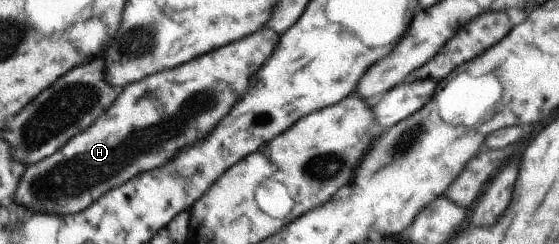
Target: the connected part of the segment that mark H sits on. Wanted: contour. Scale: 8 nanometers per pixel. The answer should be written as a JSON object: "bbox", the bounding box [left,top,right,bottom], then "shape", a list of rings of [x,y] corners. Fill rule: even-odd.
{"bbox":[16,27,281,217],"shape":[[[265,27],[255,34],[204,54],[191,62],[168,71],[148,76],[143,81],[126,86],[120,91],[112,108],[108,108],[90,128],[74,136],[52,157],[30,165],[18,186],[16,206],[20,210],[58,214],[62,217],[87,210],[110,190],[132,181],[136,176],[160,169],[190,148],[197,147],[210,132],[214,132],[232,106],[248,92],[258,70],[270,60],[281,36]]]}

